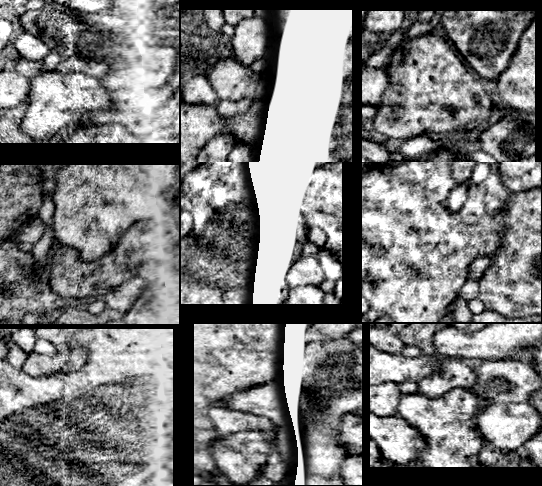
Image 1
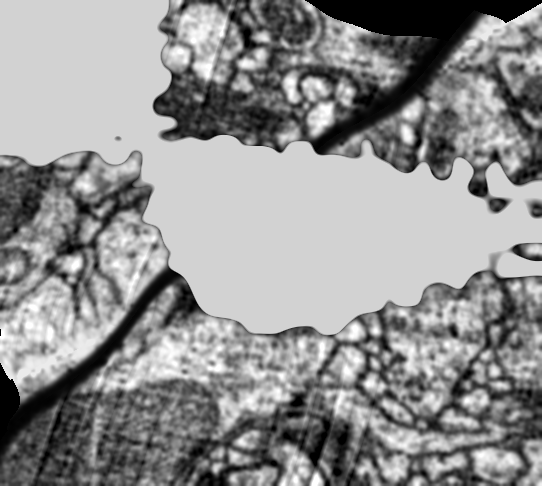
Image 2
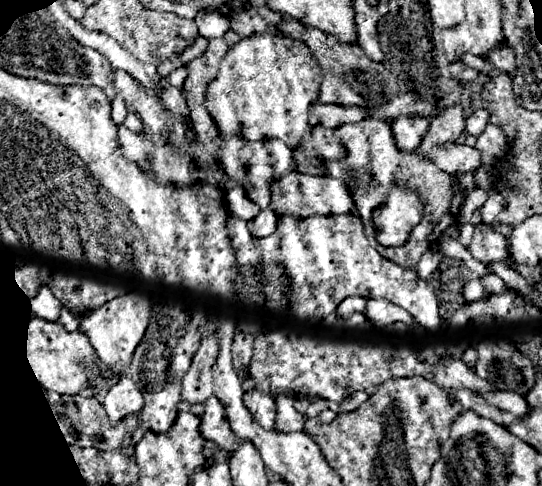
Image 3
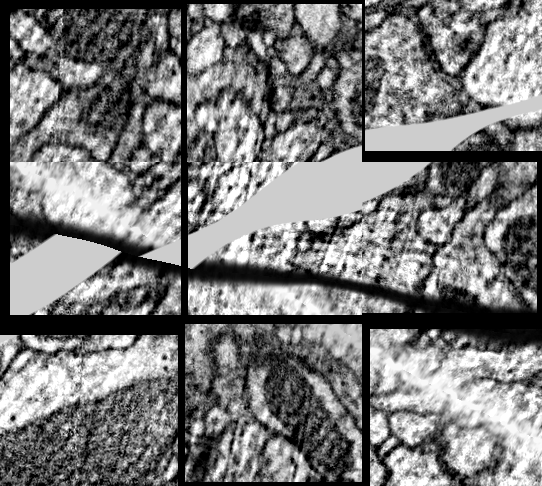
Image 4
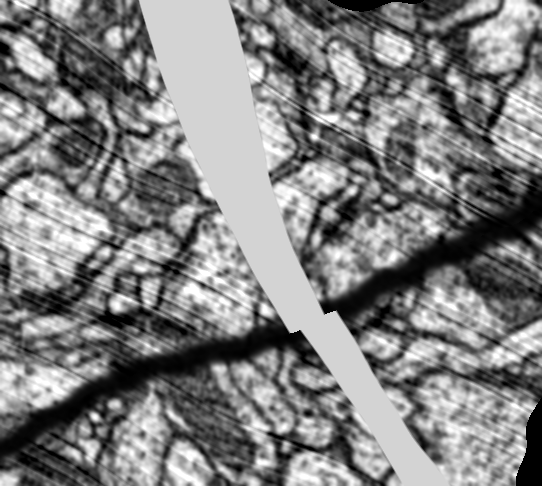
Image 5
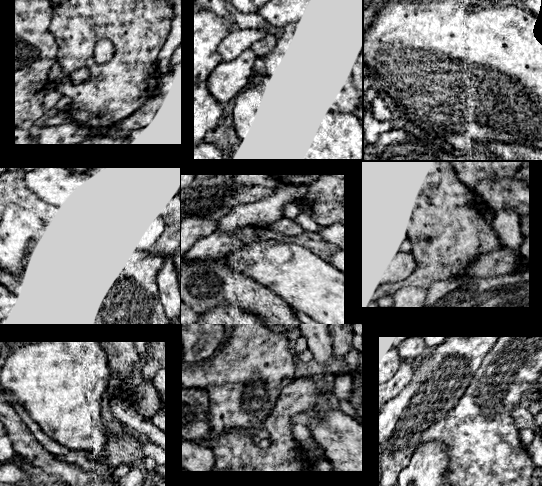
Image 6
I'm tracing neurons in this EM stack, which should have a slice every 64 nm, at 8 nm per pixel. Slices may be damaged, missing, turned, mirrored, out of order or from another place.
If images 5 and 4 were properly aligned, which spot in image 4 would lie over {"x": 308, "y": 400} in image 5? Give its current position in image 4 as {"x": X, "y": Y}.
{"x": 403, "y": 402}

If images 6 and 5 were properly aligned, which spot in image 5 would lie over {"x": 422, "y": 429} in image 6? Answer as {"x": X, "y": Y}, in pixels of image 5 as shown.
{"x": 201, "y": 435}

